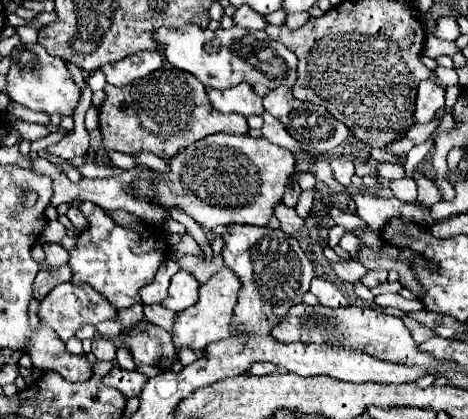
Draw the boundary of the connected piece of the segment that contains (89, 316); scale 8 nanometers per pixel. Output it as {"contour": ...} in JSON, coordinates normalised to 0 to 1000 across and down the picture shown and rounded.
{"contour":[[[154,673],[141,678],[124,678],[90,721],[81,735],[81,759],[85,768],[103,773],[132,816],[141,816],[145,807],[154,807],[162,797],[162,788],[179,773],[214,773],[222,764],[239,764],[248,759],[248,735],[235,730],[235,721],[222,721],[222,711],[214,702],[205,702],[201,692],[192,692],[192,683],[179,687],[162,687]]]}

